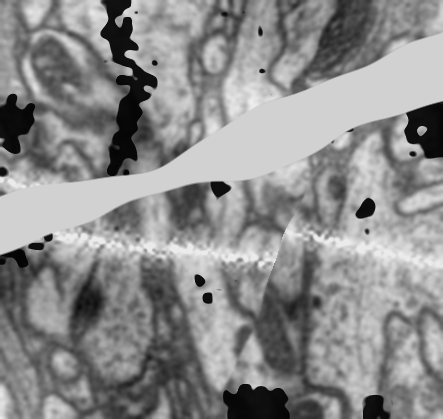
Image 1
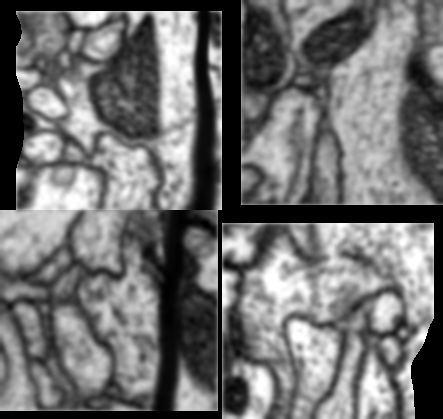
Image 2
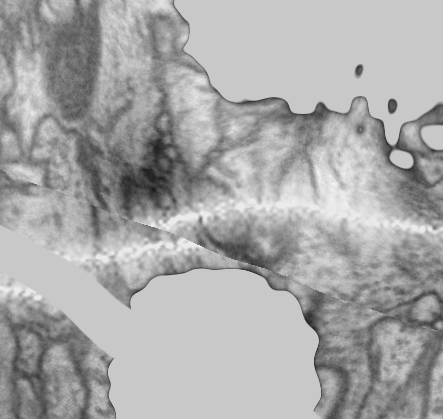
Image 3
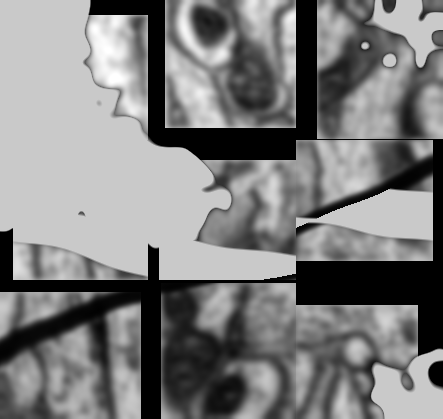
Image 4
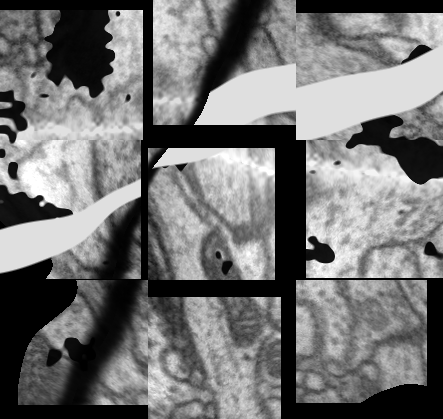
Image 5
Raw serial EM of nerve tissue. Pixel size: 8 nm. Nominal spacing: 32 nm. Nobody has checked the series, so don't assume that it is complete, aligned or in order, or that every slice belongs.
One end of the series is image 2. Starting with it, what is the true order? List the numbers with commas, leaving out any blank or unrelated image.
2, 4, 3, 5, 1

